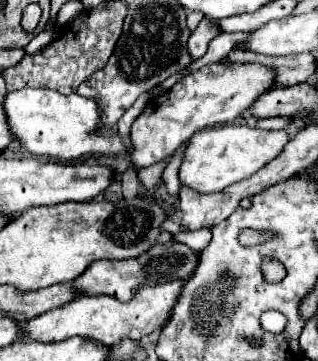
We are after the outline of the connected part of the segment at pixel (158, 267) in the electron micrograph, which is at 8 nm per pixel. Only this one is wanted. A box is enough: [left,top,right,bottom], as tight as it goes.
[74,240,198,302]

